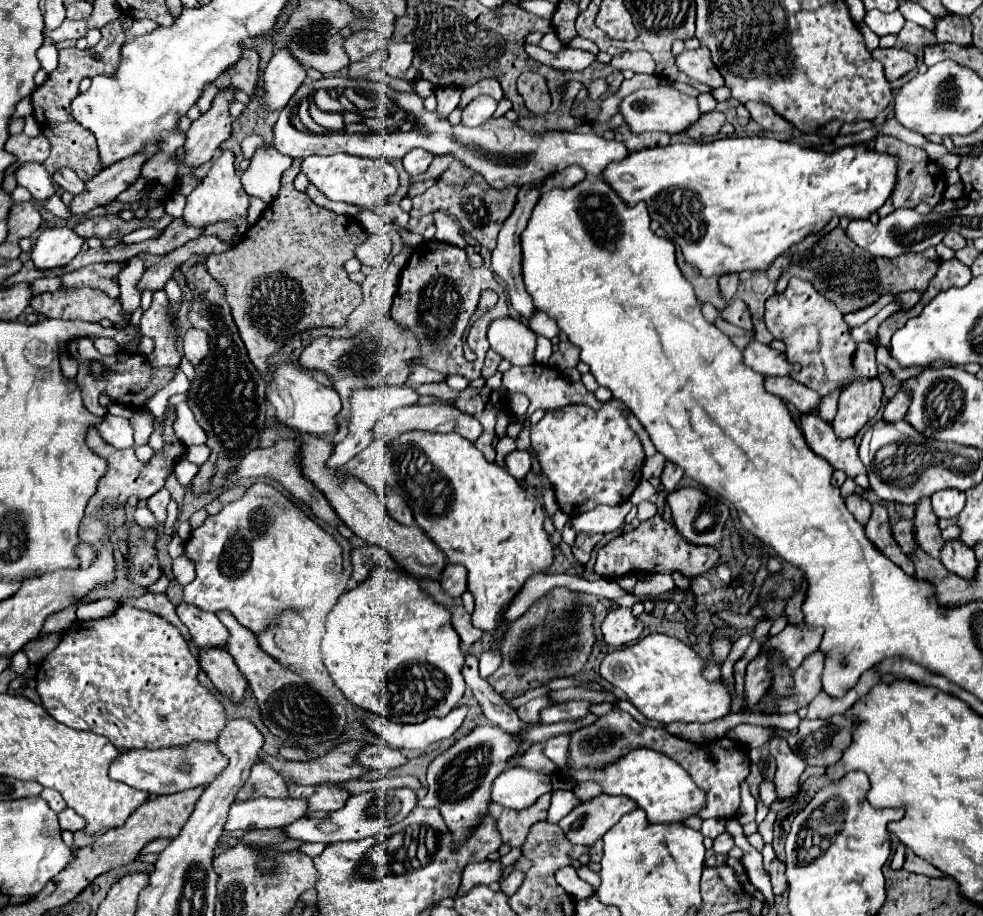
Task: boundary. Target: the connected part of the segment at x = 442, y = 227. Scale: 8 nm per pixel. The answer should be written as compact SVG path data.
M432 212L432 218L434 218L434 226L438 228L436 240L458 248L466 246L464 238L460 236L460 226L456 226L456 222L450 216L444 216L444 212Z

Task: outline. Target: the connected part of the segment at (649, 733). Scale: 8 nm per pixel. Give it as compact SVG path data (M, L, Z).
M616 708L610 714L602 716L596 724L584 726L572 734L570 766L572 768L584 768L586 764L588 766L604 766L606 762L612 762L612 760L624 756L630 748L636 748L636 746L646 746L646 748L652 748L652 750L658 750L658 752L670 756L692 776L692 780L706 792L706 804L704 804L702 812L698 812L700 818L726 820L738 812L740 784L746 780L746 776L750 772L750 760L748 760L746 746L742 746L736 740L730 740L726 736L716 738L712 742L696 744L696 742L690 742L690 740L670 734L662 726L654 728L654 726L640 724L628 712Z

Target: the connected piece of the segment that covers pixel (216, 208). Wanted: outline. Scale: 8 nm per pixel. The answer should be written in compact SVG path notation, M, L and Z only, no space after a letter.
M220 150L214 158L212 168L208 174L200 180L200 184L188 194L188 202L184 208L184 222L192 226L210 226L218 220L236 220L238 222L238 234L244 234L248 230L246 222L246 208L250 204L248 194L244 192L240 184L240 176L234 168L234 154L230 150Z

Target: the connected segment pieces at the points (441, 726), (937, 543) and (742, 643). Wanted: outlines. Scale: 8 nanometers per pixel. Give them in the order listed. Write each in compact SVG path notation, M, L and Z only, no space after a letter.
M466 706L454 708L444 718L430 718L422 724L396 724L388 718L368 716L364 718L364 726L378 734L392 748L408 748L408 750L424 750L430 744L452 736L466 718Z
M922 498L916 502L914 526L916 526L918 546L930 556L938 558L944 540L942 540L942 530L938 528L938 518L934 516L934 510L930 506L930 498Z
M745 634L739 637L733 644L732 650L728 655L728 658L734 662L734 664L744 655L747 648L752 641L750 634Z

